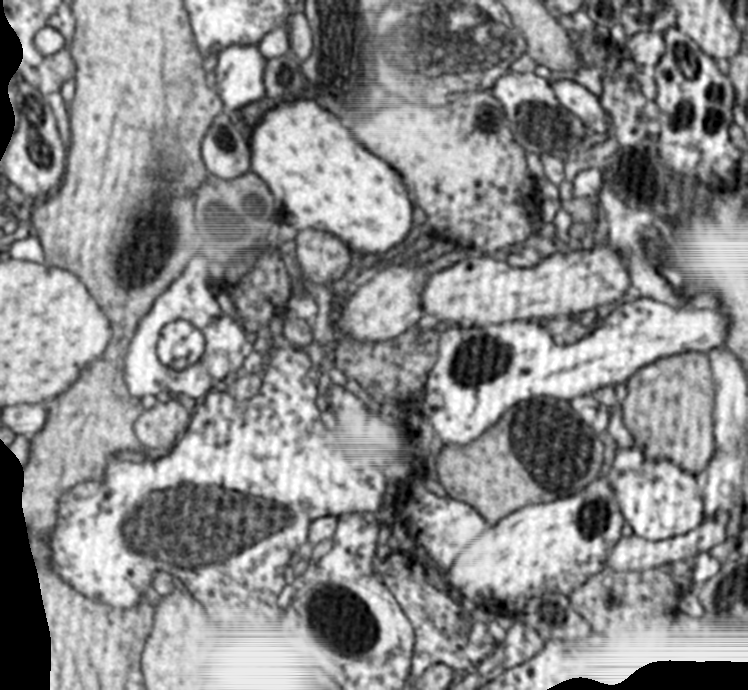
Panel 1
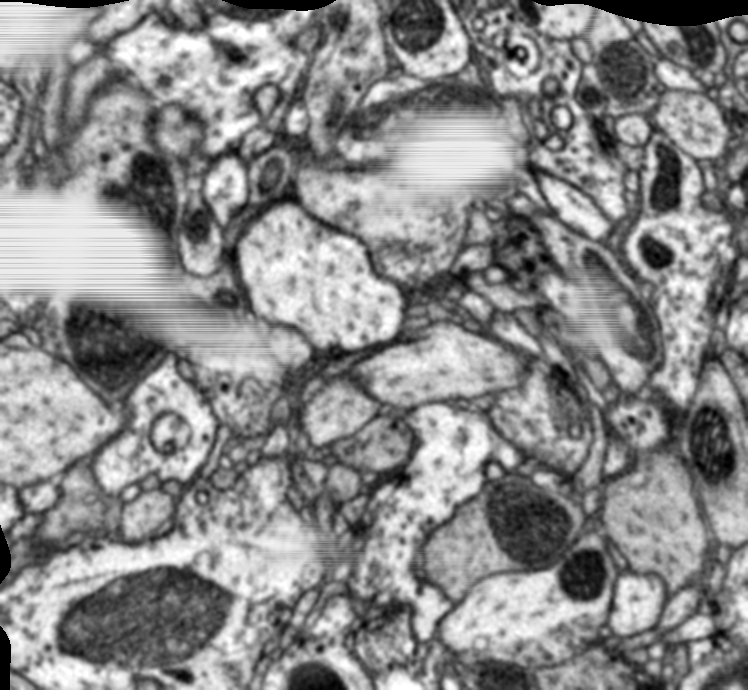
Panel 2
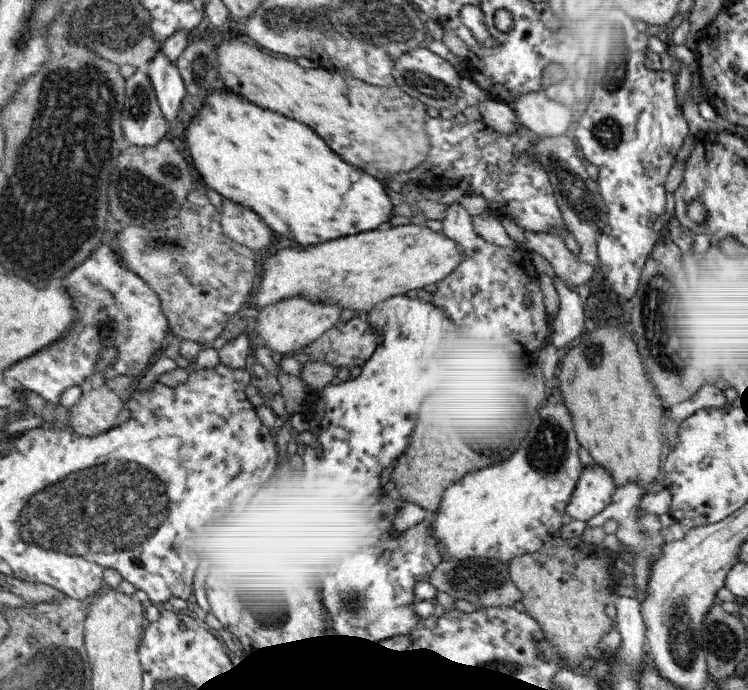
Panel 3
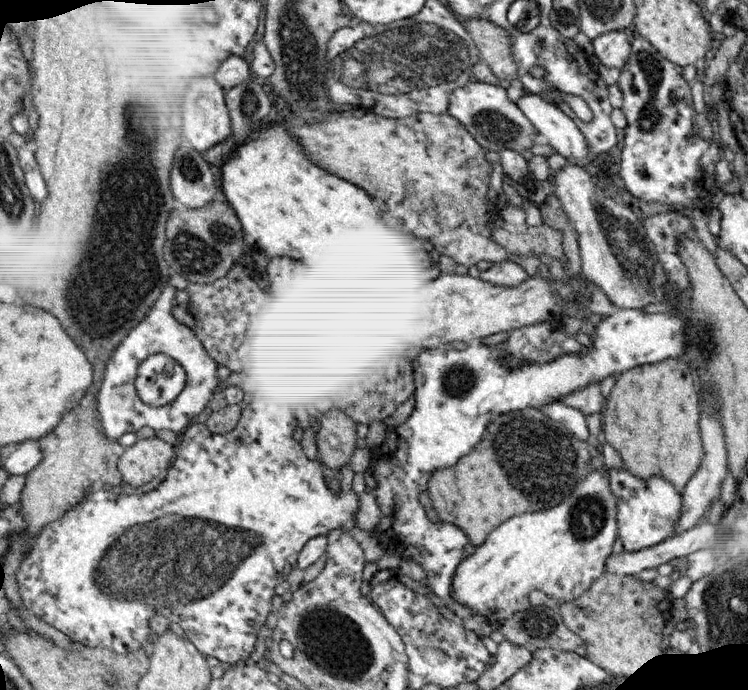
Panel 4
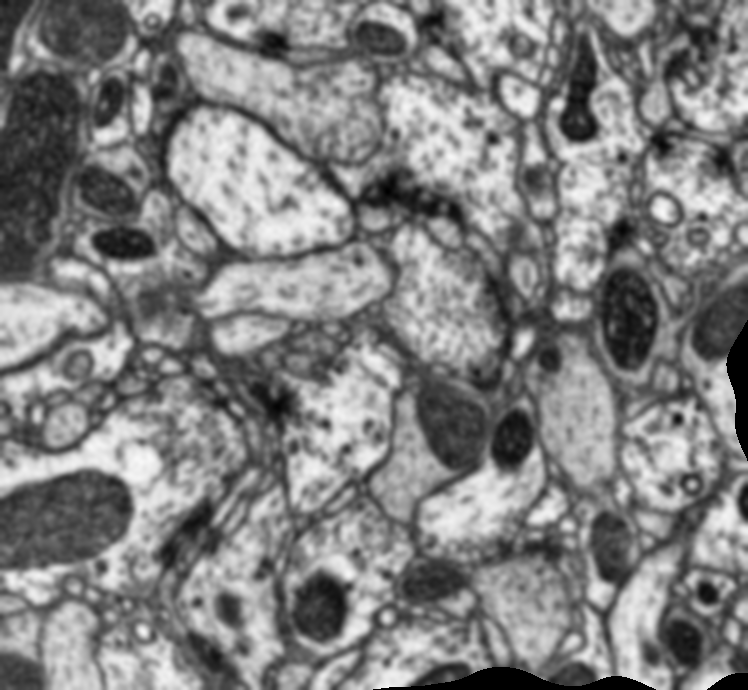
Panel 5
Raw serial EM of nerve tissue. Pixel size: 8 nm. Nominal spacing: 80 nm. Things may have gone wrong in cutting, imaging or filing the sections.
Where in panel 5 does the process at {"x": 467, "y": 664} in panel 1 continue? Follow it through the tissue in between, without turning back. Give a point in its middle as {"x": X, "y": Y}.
{"x": 339, "y": 576}

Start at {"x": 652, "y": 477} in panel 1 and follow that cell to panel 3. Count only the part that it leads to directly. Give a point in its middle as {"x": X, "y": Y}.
{"x": 594, "y": 491}

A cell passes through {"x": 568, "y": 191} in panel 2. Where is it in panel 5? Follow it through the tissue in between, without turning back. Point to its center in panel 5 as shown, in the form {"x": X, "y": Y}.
{"x": 523, "y": 100}

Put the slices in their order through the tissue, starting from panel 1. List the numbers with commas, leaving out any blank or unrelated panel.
1, 4, 2, 3, 5

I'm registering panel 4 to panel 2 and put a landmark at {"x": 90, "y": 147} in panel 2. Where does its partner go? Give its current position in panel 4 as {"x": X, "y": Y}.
{"x": 78, "y": 87}

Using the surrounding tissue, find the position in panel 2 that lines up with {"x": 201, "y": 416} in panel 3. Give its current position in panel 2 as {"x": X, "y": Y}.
{"x": 244, "y": 521}

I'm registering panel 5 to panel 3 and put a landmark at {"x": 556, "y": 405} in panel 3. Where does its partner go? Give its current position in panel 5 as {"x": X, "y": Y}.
{"x": 517, "y": 415}

